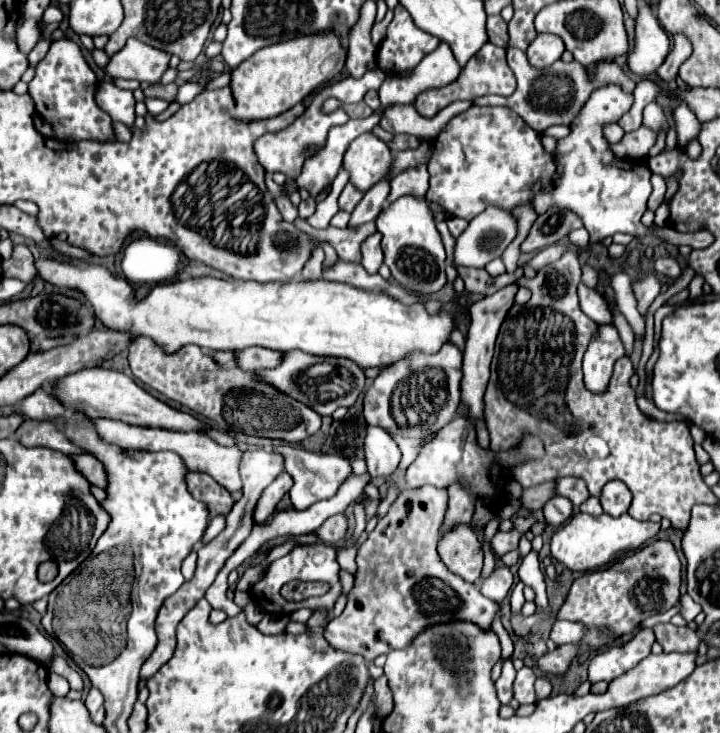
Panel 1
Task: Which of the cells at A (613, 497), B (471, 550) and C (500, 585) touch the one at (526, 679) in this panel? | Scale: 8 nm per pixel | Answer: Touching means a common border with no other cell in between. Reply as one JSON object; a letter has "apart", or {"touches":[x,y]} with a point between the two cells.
{"A":"apart","B":"apart","C":"apart"}

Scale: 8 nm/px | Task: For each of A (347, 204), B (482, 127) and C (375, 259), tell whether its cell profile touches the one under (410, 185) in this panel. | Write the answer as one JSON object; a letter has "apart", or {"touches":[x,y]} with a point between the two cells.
{"A":"apart","B":{"touches":[428,180]},"C":"apart"}

